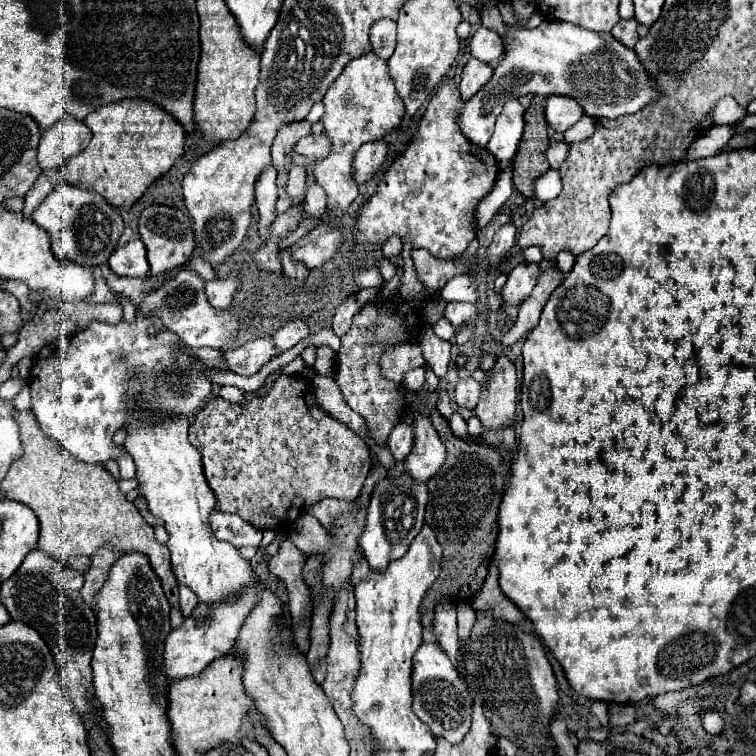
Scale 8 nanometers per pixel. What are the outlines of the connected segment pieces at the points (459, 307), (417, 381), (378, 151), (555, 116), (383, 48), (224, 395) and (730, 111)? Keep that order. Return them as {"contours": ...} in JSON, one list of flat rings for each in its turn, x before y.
{"contours":[[[450,303,446,305,446,311,444,311,444,317,456,327,460,329,464,323,472,321,472,317,476,315,476,307,472,303]],[[416,367,416,369,410,369,406,375,404,375,404,387,410,389,410,391,420,391,422,385,424,385,424,369,422,367]],[[384,141,366,143,362,149,358,149,354,163,352,163,352,179,356,181,356,185,364,185,366,181,370,181,374,177,374,173,384,163,386,151,388,151,388,147]],[[558,95,548,97,544,117,546,117,546,123,548,123,550,127,554,127,554,131,564,133,564,131,570,129,582,115,584,115,584,111,582,111,582,107,580,107,574,99,558,97]],[[390,19,376,21,370,29,370,43,374,55,378,55,382,61,388,61,396,47,396,23]],[[220,387,218,397,228,401,228,403,242,403,244,401,244,391,238,387]],[[724,97,722,103,718,103,712,111,712,119,716,125,726,125,726,123,738,123,742,121,742,107,732,99]]]}

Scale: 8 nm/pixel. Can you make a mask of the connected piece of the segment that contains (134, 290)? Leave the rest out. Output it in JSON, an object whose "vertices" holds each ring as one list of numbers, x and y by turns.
{"vertices":[[102,265,100,269,102,269,102,275,104,275,108,287,112,289,112,293,116,293,116,295,120,295,120,297,128,297,128,299,132,299,132,303,140,303,142,295,146,295,150,289,162,285,162,281,158,281,158,283,154,283,154,285,146,285,144,279,118,277,118,275,114,275,114,271,110,271,108,265]]}

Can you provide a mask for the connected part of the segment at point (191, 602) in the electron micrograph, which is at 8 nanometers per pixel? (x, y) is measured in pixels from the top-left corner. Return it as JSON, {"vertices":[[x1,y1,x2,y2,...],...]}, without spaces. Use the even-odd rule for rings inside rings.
{"vertices":[[180,585,180,613,182,613,182,617,188,617,196,605,198,605,196,595,190,589,186,589,184,585]]}

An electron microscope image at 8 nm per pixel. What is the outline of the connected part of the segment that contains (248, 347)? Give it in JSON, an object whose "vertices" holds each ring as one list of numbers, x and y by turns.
{"vertices":[[270,335,248,341,246,345,238,347,234,351,226,351,222,355,228,369,238,375,256,375,274,357,278,357,278,351,276,351]]}

